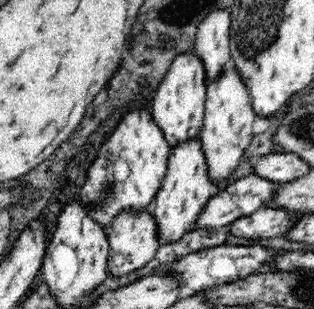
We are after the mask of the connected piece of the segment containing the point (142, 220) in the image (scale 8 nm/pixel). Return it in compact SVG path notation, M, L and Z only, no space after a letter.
M121 213L115 218L108 229L109 259L108 272L112 277L127 277L139 269L143 269L157 253L159 240L157 240L157 224L155 218L145 213Z

